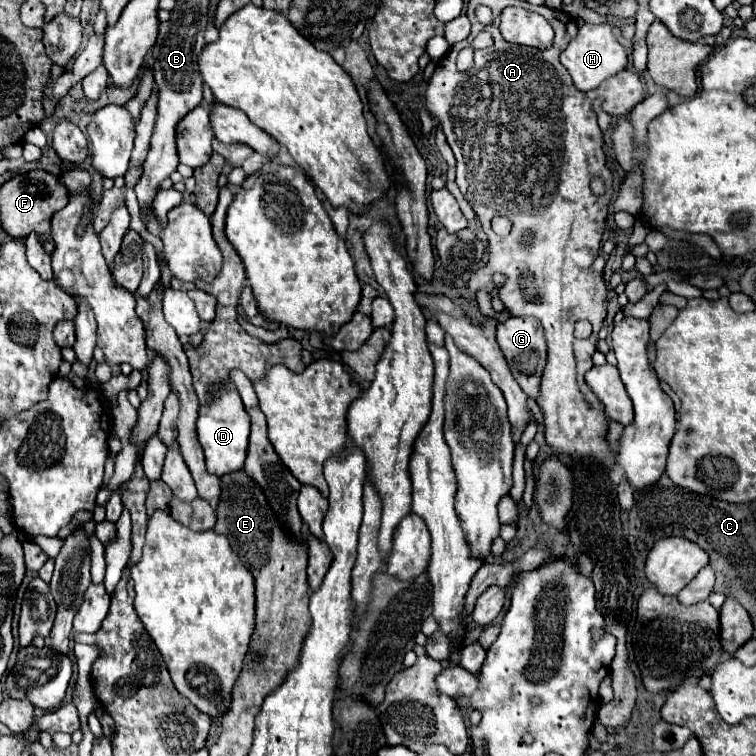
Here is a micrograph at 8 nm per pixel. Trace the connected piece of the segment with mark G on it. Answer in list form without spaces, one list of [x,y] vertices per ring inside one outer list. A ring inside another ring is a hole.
[[[509,317],[503,323],[497,323],[497,343],[511,367],[513,377],[517,383],[523,387],[523,391],[537,399],[539,397],[539,387],[541,387],[541,375],[547,363],[547,347],[545,347],[545,337],[543,329],[537,319],[533,317]]]

